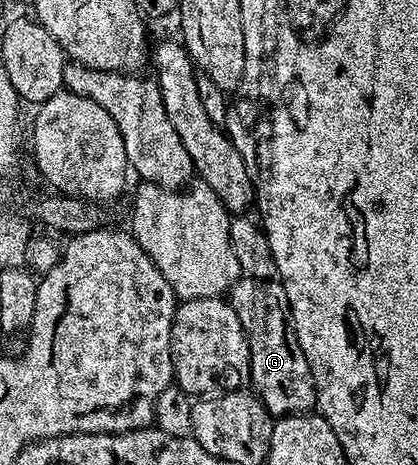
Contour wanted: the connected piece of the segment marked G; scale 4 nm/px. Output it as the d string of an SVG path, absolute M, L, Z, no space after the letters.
M242 275L229 290L227 300L235 315L239 315L239 323L247 335L252 392L260 397L270 417L276 419L310 412L317 403L317 388L313 385L307 355L303 355L303 347L295 339L287 291L280 280L272 280Z

